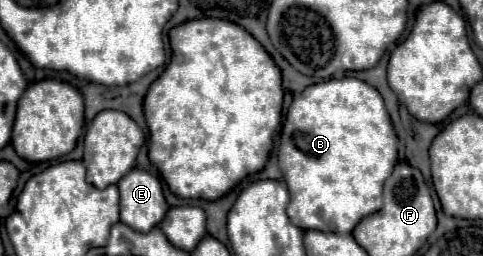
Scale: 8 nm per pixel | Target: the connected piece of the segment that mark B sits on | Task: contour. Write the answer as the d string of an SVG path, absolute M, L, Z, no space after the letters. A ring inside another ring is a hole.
M356 77L328 79L306 87L294 97L282 125L278 161L290 191L286 213L290 221L308 231L352 233L356 223L382 207L382 187L398 161L398 137L380 93Z

